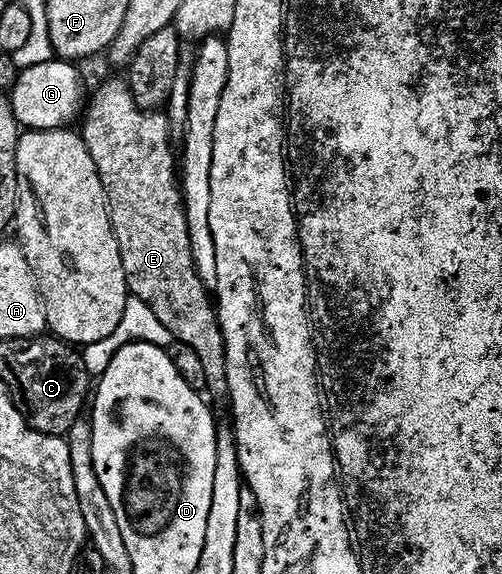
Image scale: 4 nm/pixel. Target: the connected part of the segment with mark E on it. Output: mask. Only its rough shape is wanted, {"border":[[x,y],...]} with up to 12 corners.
{"border":[[126,78],[81,134],[127,290],[226,400],[227,350],[198,277],[166,114]]}

